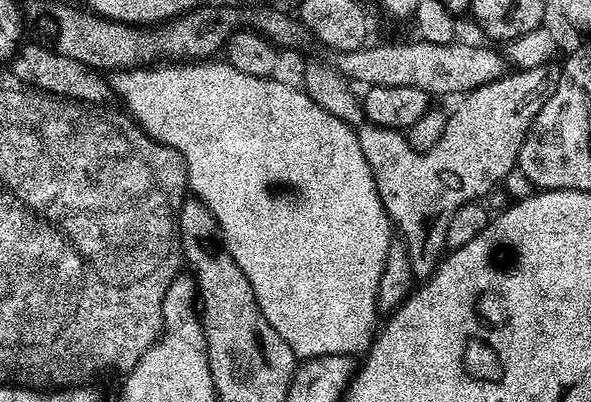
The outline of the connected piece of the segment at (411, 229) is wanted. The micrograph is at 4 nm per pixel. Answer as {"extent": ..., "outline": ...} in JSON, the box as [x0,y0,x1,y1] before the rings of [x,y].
{"extent":[356,62,562,281],"outline":[[[553,62],[543,67],[520,71],[511,70],[501,75],[496,81],[478,87],[474,91],[463,94],[457,100],[458,108],[449,112],[444,125],[444,137],[432,145],[427,151],[414,151],[403,132],[388,129],[384,125],[364,122],[356,127],[360,141],[360,153],[364,153],[364,161],[368,161],[368,169],[372,169],[372,177],[376,181],[376,189],[380,201],[384,205],[390,222],[400,234],[401,242],[406,244],[406,252],[412,265],[415,280],[425,281],[438,268],[447,250],[446,234],[448,221],[452,221],[452,213],[465,203],[485,200],[485,195],[518,166],[518,154],[522,148],[526,134],[530,132],[535,117],[540,109],[552,97],[556,85],[562,76],[561,66]]]}

